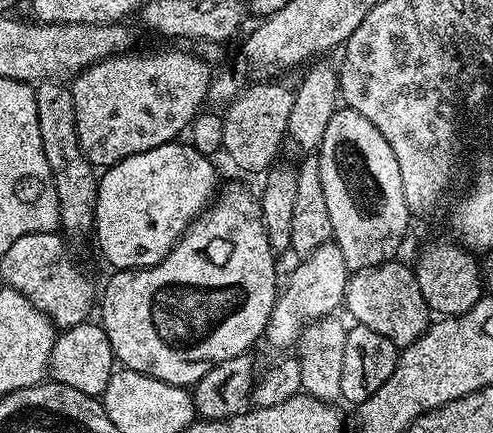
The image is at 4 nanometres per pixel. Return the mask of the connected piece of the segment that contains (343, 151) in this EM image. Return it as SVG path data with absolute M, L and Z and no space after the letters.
M344 105L327 121L327 130L316 152L319 161L319 177L323 177L323 193L327 193L327 213L331 213L333 226L332 242L339 244L345 254L350 272L365 271L369 267L378 267L398 258L397 250L409 231L411 212L407 197L403 197L403 177L399 177L399 161L391 153L391 145L363 113Z

